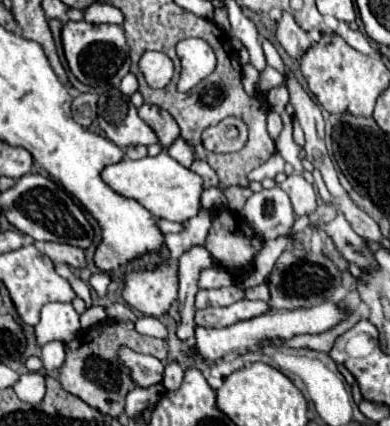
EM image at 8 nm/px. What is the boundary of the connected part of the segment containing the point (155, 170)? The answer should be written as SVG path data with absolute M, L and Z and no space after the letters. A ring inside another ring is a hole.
M162 152L154 158L146 156L144 160L124 158L118 164L104 168L102 178L112 190L116 190L118 194L126 198L134 198L156 218L166 218L172 222L186 222L202 210L200 206L200 196L204 190L202 178L190 168L184 168L176 160L172 160L168 152Z

